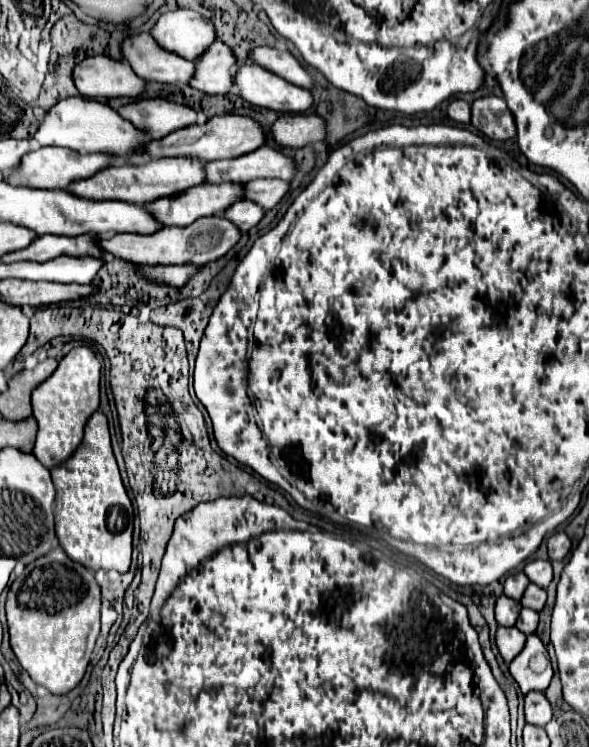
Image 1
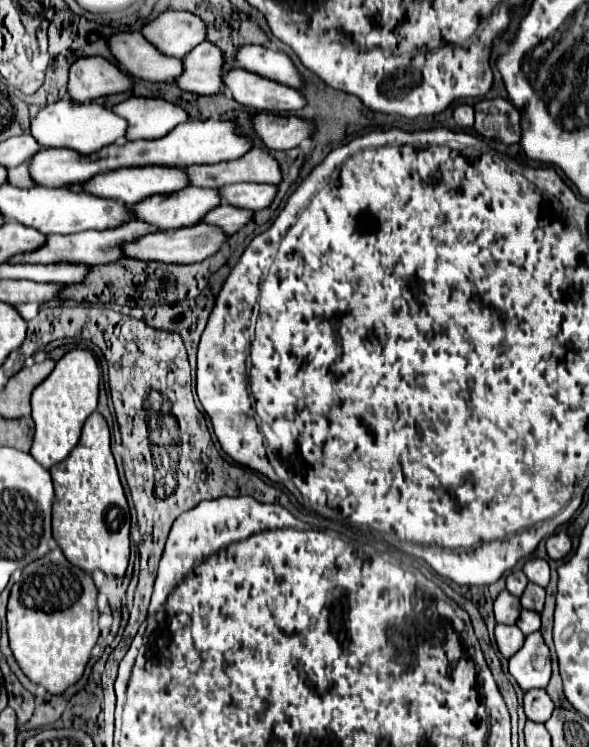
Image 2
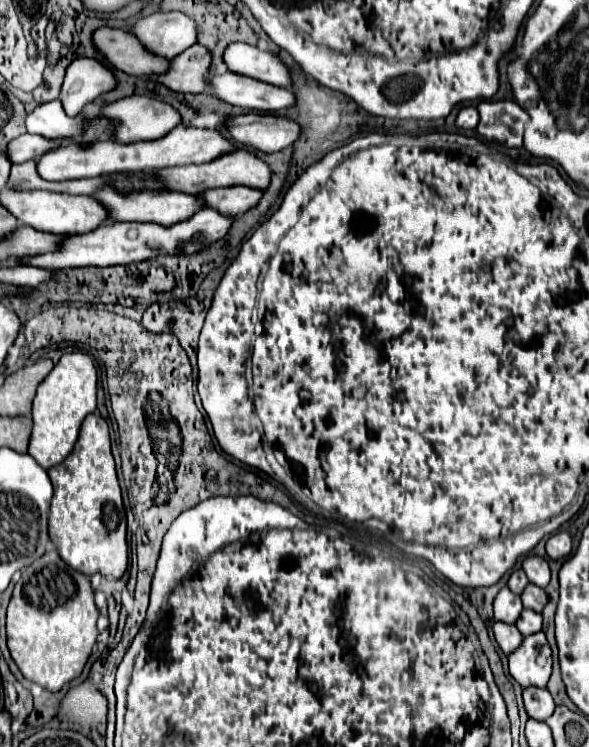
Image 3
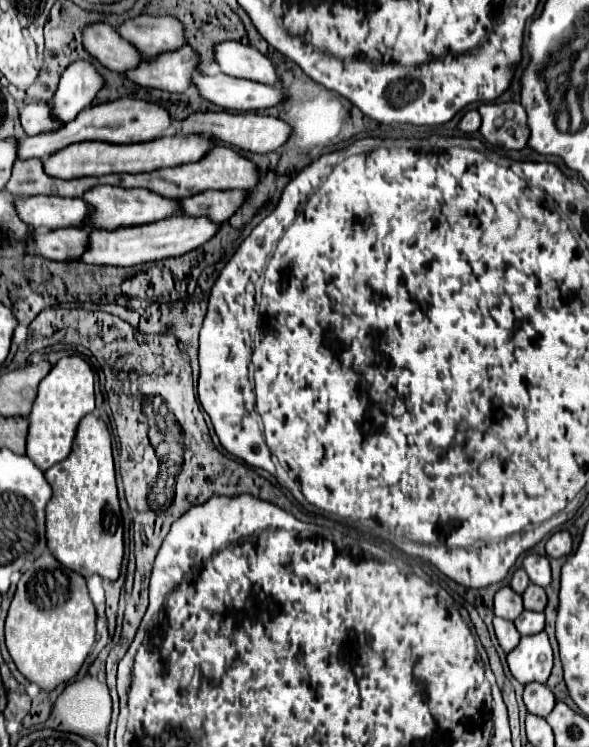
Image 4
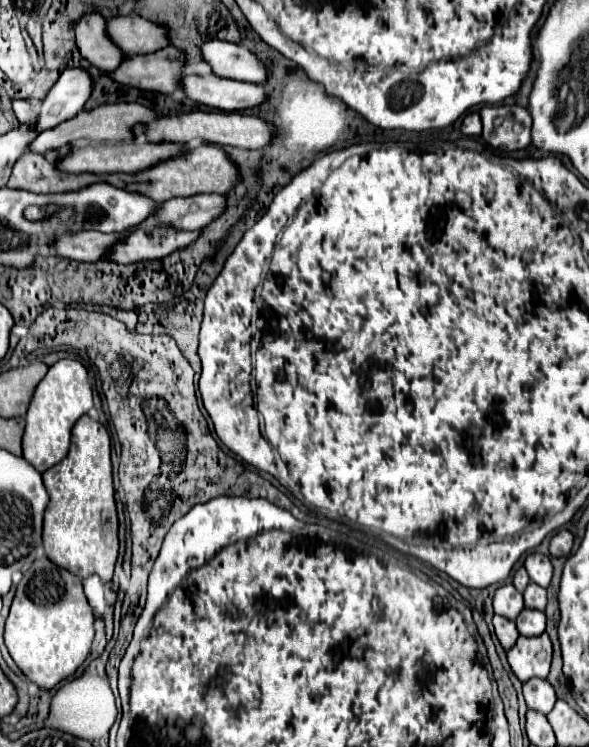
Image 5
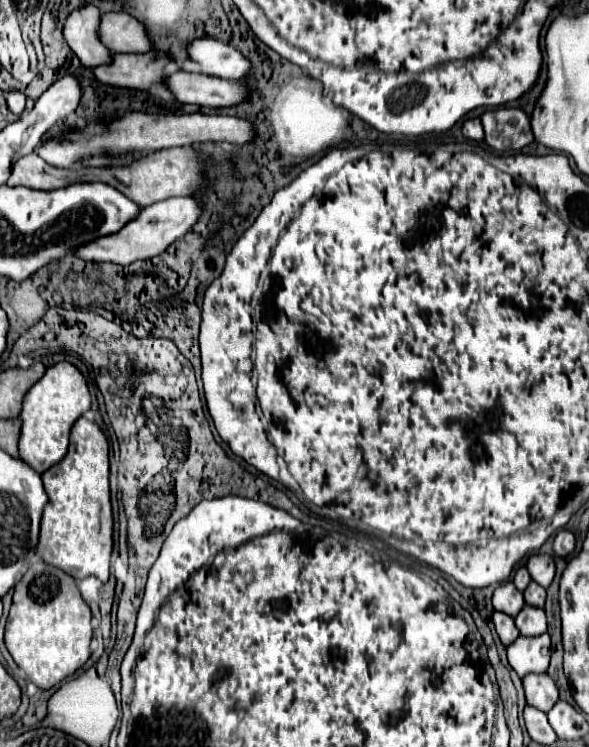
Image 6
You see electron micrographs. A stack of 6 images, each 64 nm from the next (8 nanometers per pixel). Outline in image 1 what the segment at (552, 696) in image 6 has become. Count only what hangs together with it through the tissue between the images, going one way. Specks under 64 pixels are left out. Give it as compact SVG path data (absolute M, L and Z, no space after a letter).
M528 692L524 698L526 722L534 726L546 726L552 718L552 706L542 692Z

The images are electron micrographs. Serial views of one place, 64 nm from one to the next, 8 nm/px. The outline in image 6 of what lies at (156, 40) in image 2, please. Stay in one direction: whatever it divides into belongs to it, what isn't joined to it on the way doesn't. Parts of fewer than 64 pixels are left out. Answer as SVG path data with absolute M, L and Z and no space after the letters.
M128 12L102 14L98 36L112 52L148 52L148 50L152 50L152 40L146 34L146 26L142 26Z

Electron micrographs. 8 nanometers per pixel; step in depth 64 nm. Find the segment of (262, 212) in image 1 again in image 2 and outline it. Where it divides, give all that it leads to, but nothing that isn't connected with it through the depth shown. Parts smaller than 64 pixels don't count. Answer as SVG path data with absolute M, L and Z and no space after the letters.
M222 204L214 210L210 210L206 214L206 218L202 218L202 222L216 224L216 226L224 228L226 234L234 234L234 232L242 230L242 226L246 226L252 218L254 218L254 212L250 212L250 210L242 210L242 208Z

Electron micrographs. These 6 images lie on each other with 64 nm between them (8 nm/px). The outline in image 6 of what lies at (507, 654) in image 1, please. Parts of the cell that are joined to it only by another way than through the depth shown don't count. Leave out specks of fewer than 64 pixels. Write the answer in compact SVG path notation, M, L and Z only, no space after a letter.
M494 612L494 614L492 614L492 622L494 622L496 634L498 634L498 638L500 638L500 642L502 642L504 646L510 646L510 644L520 636L514 620L512 620L508 614Z

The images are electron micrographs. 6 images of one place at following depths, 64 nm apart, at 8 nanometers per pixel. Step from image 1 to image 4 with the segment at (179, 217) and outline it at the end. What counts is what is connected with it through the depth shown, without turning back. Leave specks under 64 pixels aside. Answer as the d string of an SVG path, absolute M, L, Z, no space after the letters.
M96 186L92 190L88 190L82 196L84 202L94 206L94 216L88 220L90 228L106 228L106 230L114 230L118 226L138 226L138 224L146 224L146 222L158 222L170 216L180 214L180 200L176 198L162 198L160 194L154 194L146 188L118 188L118 186Z

